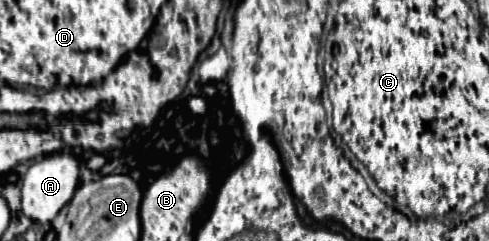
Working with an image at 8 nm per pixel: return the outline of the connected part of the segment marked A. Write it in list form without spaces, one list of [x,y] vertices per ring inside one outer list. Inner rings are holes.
[[[57,152],[39,162],[33,162],[23,178],[21,188],[21,206],[25,216],[41,224],[49,224],[57,216],[57,212],[71,200],[77,186],[79,186],[79,158],[75,154]]]

